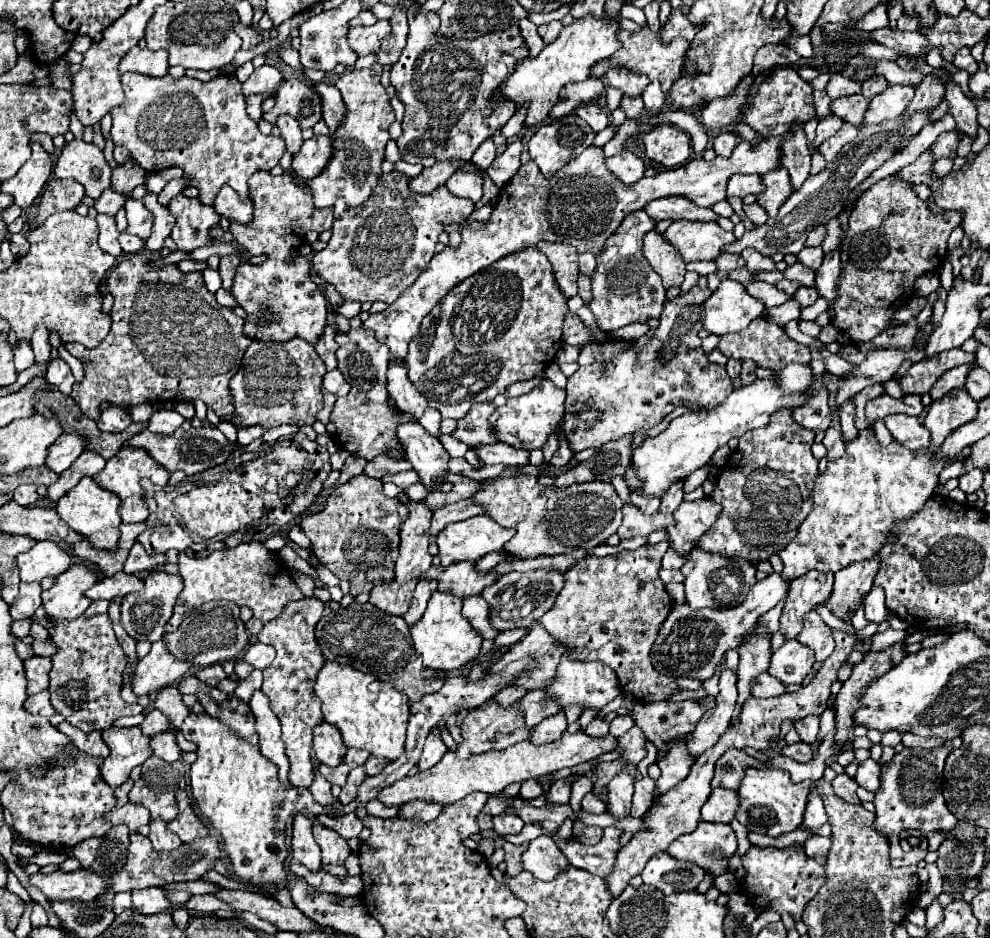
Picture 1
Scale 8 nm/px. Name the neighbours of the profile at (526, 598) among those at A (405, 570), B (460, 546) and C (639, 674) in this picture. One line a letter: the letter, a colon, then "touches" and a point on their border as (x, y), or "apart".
A: apart
B: apart
C: touches (553, 601)

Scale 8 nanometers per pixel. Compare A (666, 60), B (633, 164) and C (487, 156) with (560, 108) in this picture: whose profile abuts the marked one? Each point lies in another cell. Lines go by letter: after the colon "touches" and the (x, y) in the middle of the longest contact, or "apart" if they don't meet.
A: touches (596, 78)
B: apart
C: apart

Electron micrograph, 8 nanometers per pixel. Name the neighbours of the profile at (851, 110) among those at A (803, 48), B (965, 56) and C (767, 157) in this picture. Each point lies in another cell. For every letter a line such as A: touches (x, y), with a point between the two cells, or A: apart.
A: apart
B: apart
C: apart

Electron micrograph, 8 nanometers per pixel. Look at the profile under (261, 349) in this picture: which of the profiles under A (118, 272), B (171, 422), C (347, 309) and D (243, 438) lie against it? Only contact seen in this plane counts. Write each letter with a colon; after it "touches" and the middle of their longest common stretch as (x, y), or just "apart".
A: touches (232, 376)
B: apart
C: apart
D: touches (253, 425)

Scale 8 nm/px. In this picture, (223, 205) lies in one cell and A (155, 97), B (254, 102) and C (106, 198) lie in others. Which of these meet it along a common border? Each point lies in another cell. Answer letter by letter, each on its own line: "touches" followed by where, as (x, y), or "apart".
A: touches (233, 190)
B: apart
C: apart

